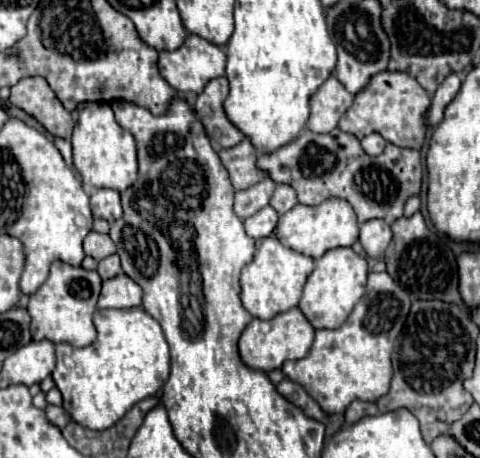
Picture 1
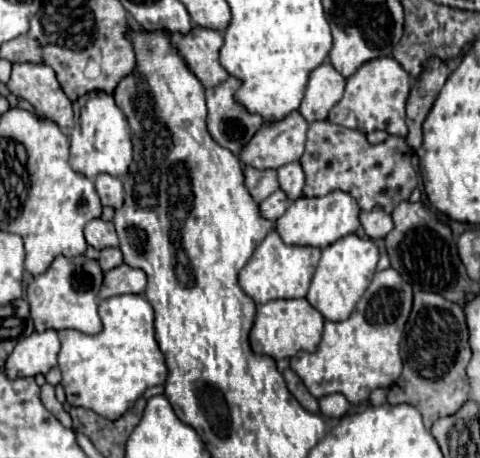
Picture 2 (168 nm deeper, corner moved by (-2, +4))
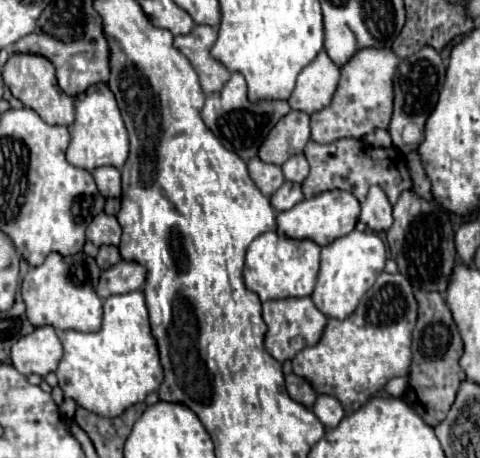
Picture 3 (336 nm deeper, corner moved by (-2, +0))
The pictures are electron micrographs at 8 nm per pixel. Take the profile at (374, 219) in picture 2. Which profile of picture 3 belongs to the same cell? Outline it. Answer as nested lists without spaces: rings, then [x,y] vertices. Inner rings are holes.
[[[374,185],[370,187],[364,203],[362,203],[362,213],[360,221],[366,223],[372,231],[388,231],[392,225],[392,203],[384,195],[384,191]]]

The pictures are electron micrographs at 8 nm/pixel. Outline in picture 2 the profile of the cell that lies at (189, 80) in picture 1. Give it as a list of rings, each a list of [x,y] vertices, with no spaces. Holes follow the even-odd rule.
[[[192,27],[192,31],[186,35],[174,33],[172,43],[188,69],[200,79],[206,89],[216,87],[228,79],[226,69],[220,65],[220,47],[224,45],[220,31]]]

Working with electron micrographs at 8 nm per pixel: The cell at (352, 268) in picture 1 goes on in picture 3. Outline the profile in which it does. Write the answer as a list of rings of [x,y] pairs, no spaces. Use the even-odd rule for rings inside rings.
[[[358,231],[334,239],[330,245],[322,247],[322,263],[314,293],[310,295],[314,305],[334,319],[346,319],[362,299],[362,295],[374,285],[376,277],[382,273],[386,263],[386,245],[374,231]]]

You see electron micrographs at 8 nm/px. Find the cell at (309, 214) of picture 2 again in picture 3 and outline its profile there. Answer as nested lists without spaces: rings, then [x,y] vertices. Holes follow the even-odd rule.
[[[324,191],[312,199],[300,201],[296,207],[278,213],[278,235],[292,237],[292,239],[312,239],[320,247],[332,243],[338,237],[348,235],[358,221],[360,215],[360,203],[358,199],[348,191]]]

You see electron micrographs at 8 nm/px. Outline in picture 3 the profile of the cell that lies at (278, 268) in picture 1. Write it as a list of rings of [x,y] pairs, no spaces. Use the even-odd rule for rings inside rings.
[[[268,231],[256,237],[246,251],[244,283],[250,291],[258,293],[260,301],[306,297],[312,293],[316,285],[318,267],[320,267],[320,245],[318,243],[310,239],[280,237],[276,231]]]

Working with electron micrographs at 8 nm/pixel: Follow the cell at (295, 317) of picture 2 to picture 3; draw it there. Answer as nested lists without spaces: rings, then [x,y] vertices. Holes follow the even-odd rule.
[[[288,297],[288,299],[278,299],[278,301],[266,301],[262,305],[264,309],[264,321],[268,325],[268,333],[266,333],[266,349],[268,353],[284,363],[286,359],[292,359],[300,349],[304,347],[312,347],[320,341],[326,321],[328,317],[316,309],[316,305],[312,303],[310,297]]]

